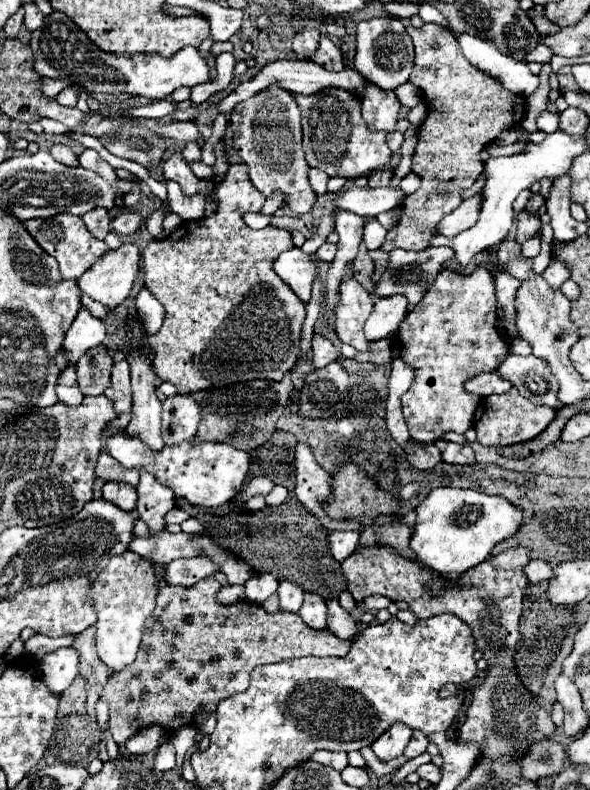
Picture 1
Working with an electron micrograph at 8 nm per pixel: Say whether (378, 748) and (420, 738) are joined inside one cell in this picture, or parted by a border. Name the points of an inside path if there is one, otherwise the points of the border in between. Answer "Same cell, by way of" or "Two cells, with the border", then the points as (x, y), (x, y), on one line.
Two cells, with the border (403, 755), (405, 747), (407, 747), (409, 741), (411, 740), (413, 730)

